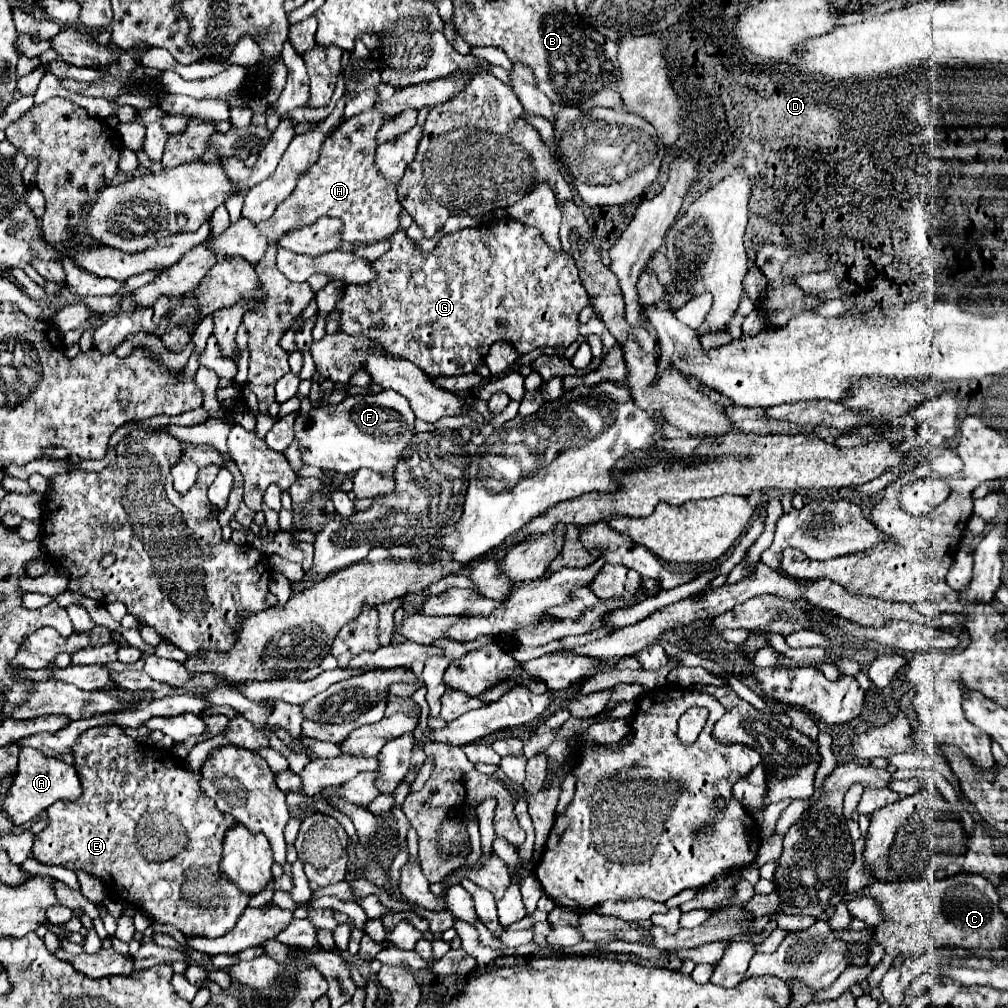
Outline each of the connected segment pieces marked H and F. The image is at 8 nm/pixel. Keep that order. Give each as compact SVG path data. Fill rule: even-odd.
M377 108L365 110L359 116L343 122L341 128L337 128L337 132L323 142L319 160L301 174L291 196L277 206L269 220L253 224L245 218L239 218L235 224L229 224L221 236L207 238L203 246L209 248L217 258L239 256L249 264L257 264L257 260L263 258L269 240L277 242L285 232L297 226L313 224L313 220L319 216L331 216L343 222L343 242L373 244L393 236L393 232L399 230L399 214L403 212L397 200L397 184L377 176L377 170L373 168L373 156L377 150L375 136L385 122L387 120L381 116L381 112L377 112Z
M381 390L379 394L347 396L339 404L313 406L309 412L301 412L295 420L295 438L299 440L301 460L307 466L341 474L371 468L393 476L401 452L415 434L413 422L415 416L409 402L397 392Z

